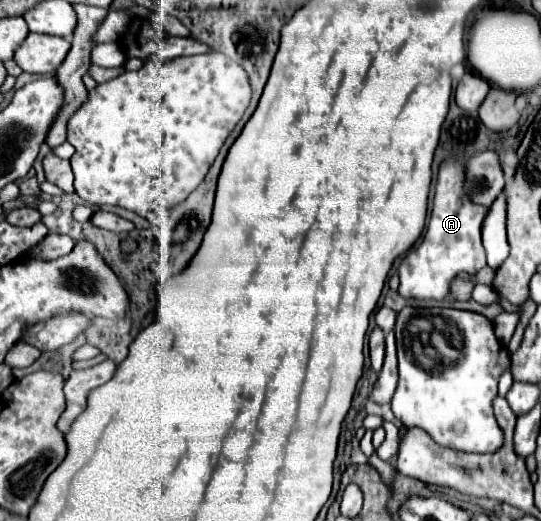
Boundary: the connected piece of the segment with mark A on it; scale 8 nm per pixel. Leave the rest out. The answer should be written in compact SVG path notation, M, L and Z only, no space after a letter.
M446 159L440 165L428 231L424 233L422 243L416 247L416 251L408 253L398 267L398 293L406 299L444 299L448 295L450 281L458 273L476 275L486 265L484 247L480 241L480 227L488 209L472 205L468 197L460 193L460 181L464 181L464 169L460 169L460 165L462 163L458 159Z

